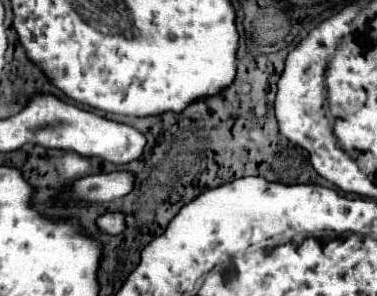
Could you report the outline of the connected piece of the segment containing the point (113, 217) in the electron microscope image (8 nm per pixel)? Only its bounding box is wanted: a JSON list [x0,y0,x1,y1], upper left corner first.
[96,213,124,235]

